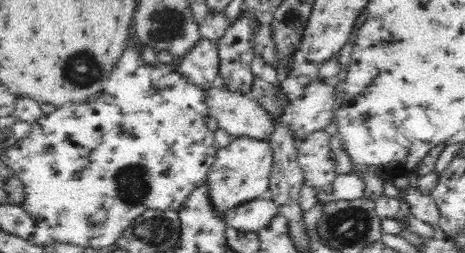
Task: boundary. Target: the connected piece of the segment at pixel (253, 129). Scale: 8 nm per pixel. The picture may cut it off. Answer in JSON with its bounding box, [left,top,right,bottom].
[205,83,276,142]

